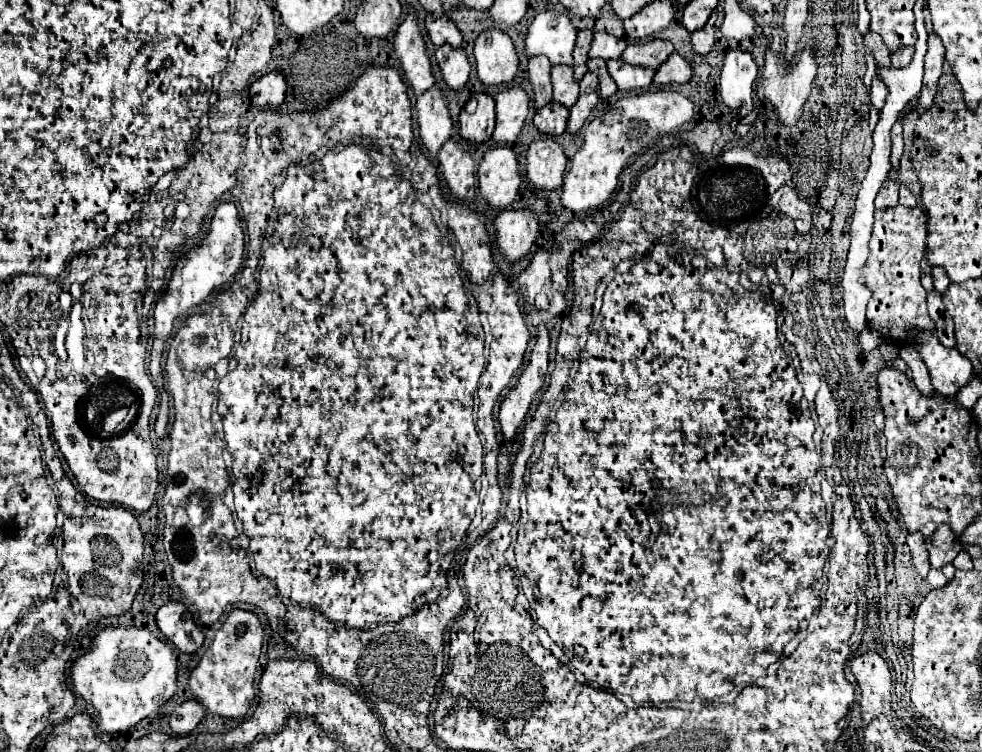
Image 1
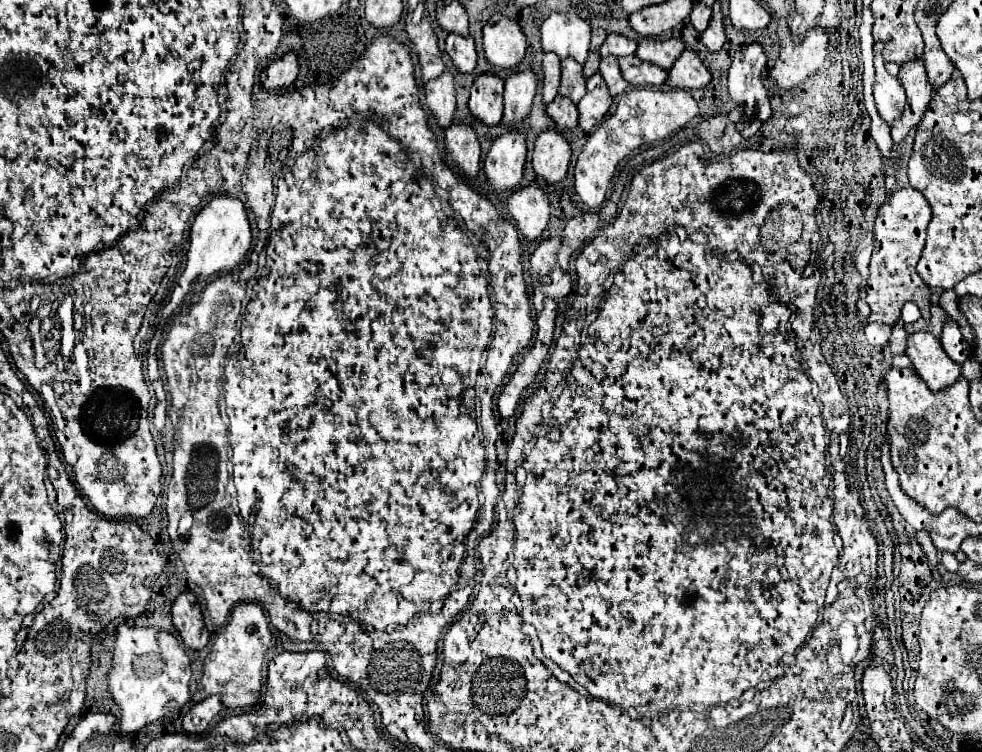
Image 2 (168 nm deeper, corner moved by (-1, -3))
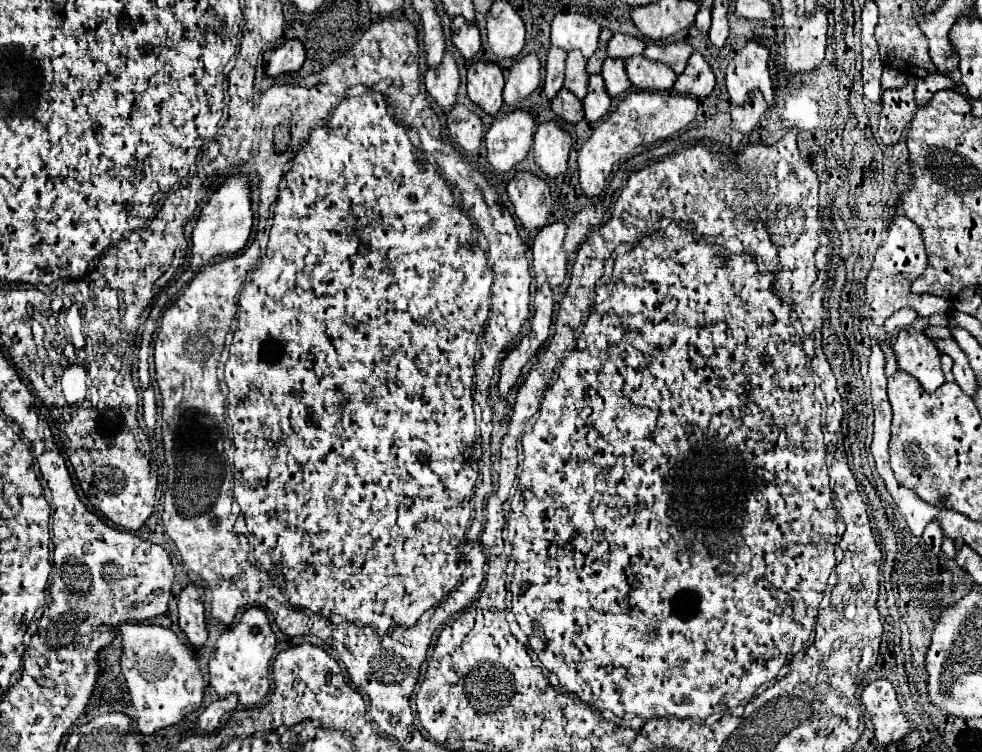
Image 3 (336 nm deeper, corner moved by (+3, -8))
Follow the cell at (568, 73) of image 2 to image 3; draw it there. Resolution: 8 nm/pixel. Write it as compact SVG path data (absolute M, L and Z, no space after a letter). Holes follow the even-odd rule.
M569 51L567 55L567 71L565 71L565 87L571 89L579 99L587 95L587 85L589 85L589 73L585 71L587 59L583 57L581 51Z

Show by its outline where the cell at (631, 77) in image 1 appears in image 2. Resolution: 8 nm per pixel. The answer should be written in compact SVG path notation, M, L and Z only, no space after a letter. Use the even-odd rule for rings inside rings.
M623 56L619 58L619 68L623 78L633 86L661 86L667 78L667 72L663 68L657 68L653 64L641 62L635 56Z

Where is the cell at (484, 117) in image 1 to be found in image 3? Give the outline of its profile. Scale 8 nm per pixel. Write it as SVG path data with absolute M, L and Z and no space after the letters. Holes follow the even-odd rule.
M475 61L467 71L467 91L471 101L491 115L495 115L503 105L503 85L505 79L497 63Z

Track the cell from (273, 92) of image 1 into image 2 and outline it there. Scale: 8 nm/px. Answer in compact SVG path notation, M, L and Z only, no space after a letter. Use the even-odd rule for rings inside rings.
M285 54L283 58L271 62L263 72L261 72L261 88L263 90L277 90L277 88L287 88L293 84L293 80L297 78L299 72L299 64L295 54Z

